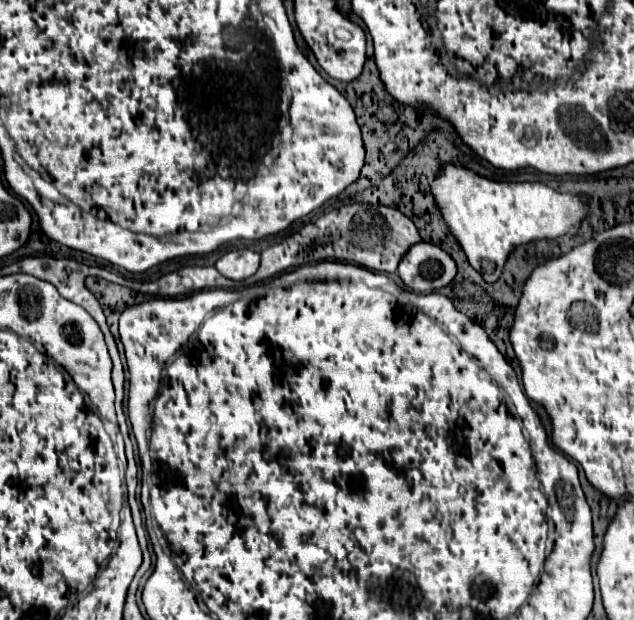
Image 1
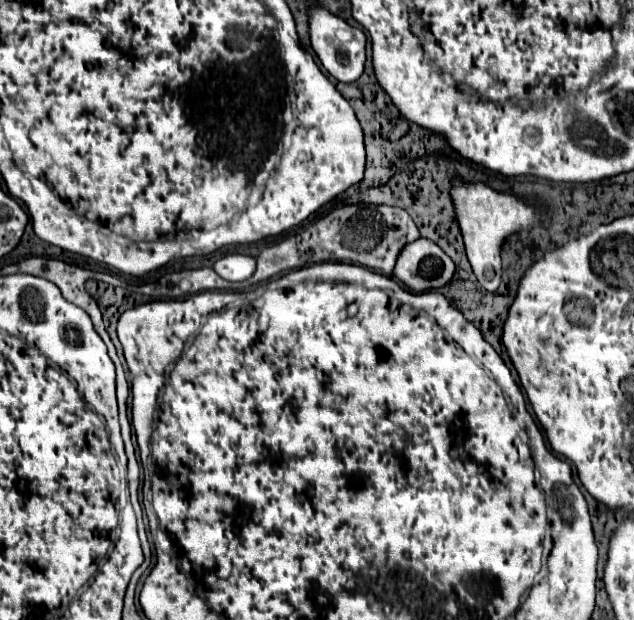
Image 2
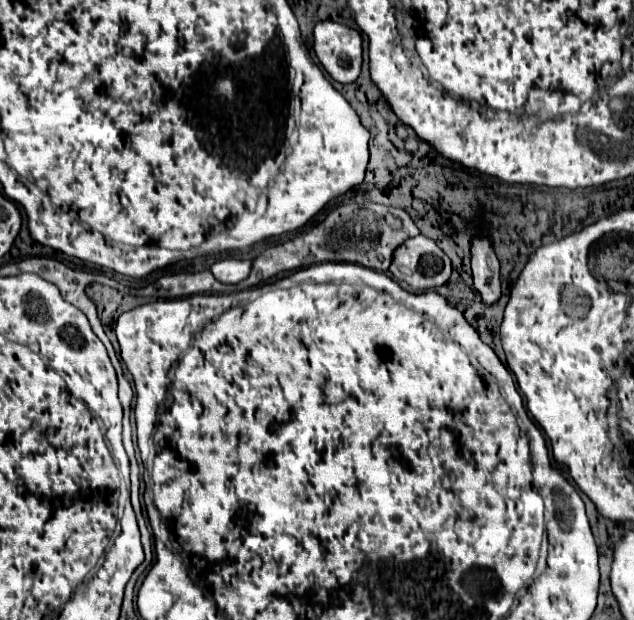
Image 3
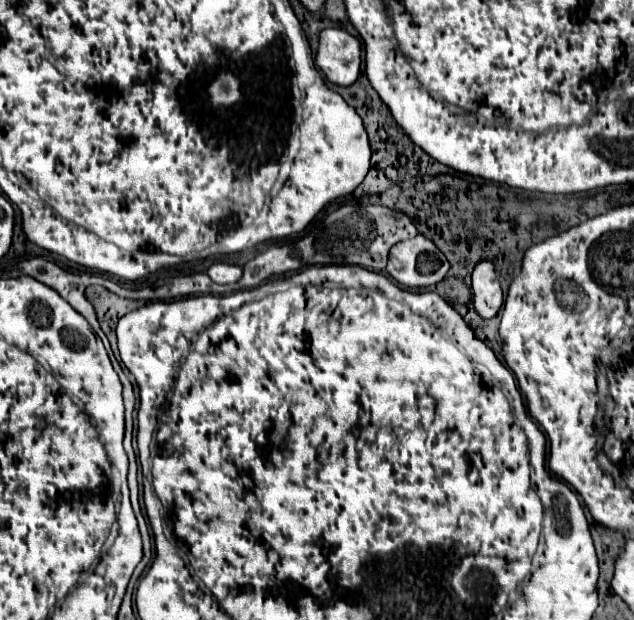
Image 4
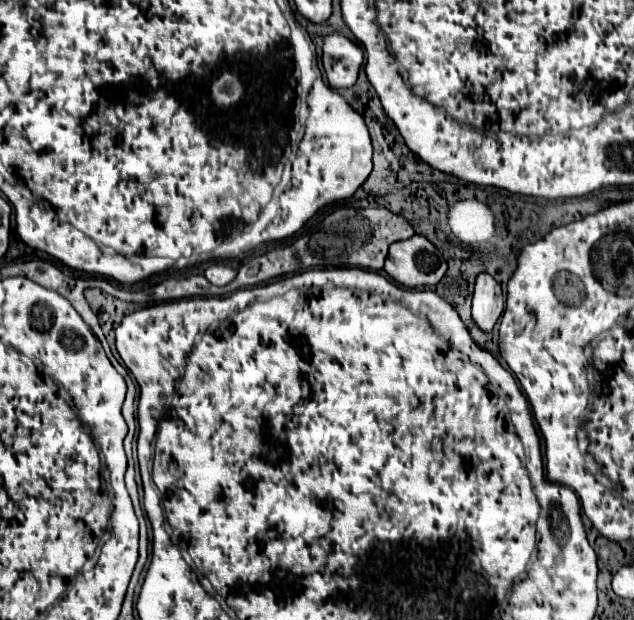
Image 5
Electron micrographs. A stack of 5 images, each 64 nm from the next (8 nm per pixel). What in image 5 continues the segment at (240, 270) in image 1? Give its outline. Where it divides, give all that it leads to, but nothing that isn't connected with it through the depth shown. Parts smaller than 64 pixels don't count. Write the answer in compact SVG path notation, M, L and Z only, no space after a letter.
M210 266L210 268L204 272L204 276L206 276L206 280L208 280L210 284L214 284L214 286L226 286L226 284L230 284L230 282L234 280L236 270L228 268L228 266Z

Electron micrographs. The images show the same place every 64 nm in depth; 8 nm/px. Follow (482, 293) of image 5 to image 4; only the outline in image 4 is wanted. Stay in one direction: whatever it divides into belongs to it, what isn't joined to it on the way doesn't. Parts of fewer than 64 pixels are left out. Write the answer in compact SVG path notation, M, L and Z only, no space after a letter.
M478 262L472 274L472 290L474 290L474 310L482 320L492 320L502 304L504 294L500 282L496 278L492 262Z

